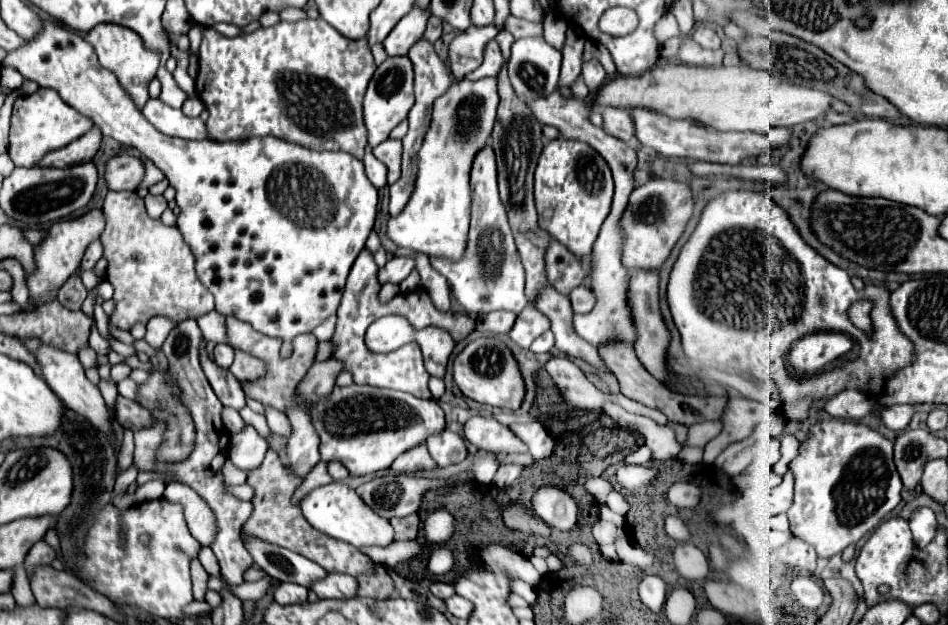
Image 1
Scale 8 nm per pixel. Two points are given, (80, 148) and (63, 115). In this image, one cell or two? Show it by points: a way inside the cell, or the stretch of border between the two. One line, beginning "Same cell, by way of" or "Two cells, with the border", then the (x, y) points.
Two cells, with the border (36, 166), (46, 152), (69, 145), (69, 143), (79, 139), (85, 133), (90, 133), (94, 126)

